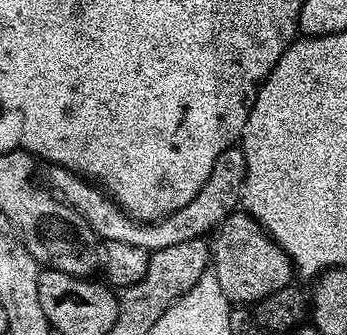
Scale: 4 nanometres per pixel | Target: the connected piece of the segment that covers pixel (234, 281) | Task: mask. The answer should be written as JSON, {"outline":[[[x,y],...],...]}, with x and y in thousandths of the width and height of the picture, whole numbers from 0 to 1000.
{"outline":[[[674,630],[622,687],[608,725],[608,797],[646,887],[671,910],[735,910],[787,869],[810,866],[821,851],[836,848],[850,815],[841,779],[810,734],[703,630]]]}

